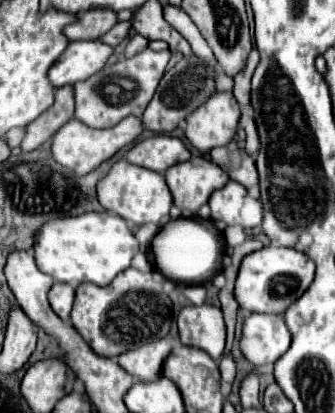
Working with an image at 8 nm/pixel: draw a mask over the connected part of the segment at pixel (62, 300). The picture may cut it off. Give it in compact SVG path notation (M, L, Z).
M54 283L50 293L48 293L48 299L50 299L50 305L54 309L54 313L62 319L62 321L68 321L70 319L70 311L72 311L72 303L74 303L74 287L68 285L68 283Z

